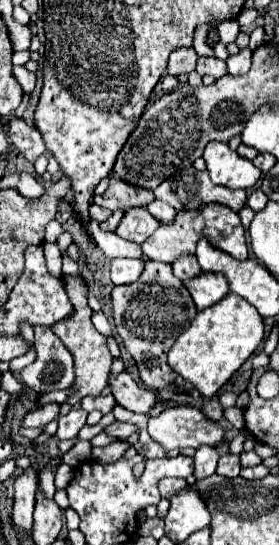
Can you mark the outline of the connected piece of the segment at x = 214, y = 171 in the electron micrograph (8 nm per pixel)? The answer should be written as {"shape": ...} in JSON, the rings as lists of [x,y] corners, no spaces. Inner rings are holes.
{"shape":[[[219,141],[205,147],[203,159],[215,185],[223,185],[229,189],[251,189],[261,177],[261,171],[251,161],[239,157]]]}

